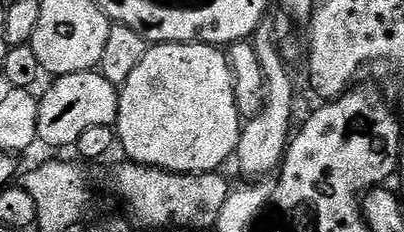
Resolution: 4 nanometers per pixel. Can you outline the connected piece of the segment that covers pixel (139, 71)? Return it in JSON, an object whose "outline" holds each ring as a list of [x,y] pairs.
{"outline":[[[191,42],[190,44],[155,44],[149,45],[146,56],[130,72],[130,76],[125,80],[124,85],[119,87],[120,103],[118,104],[118,116],[114,123],[114,129],[118,139],[119,149],[124,149],[124,158],[130,162],[137,162],[143,166],[153,166],[169,170],[175,174],[209,174],[221,169],[220,165],[224,161],[231,159],[236,153],[236,145],[240,139],[240,127],[242,119],[238,112],[238,104],[234,100],[234,76],[228,63],[227,53],[219,46],[207,46],[201,42]]]}

